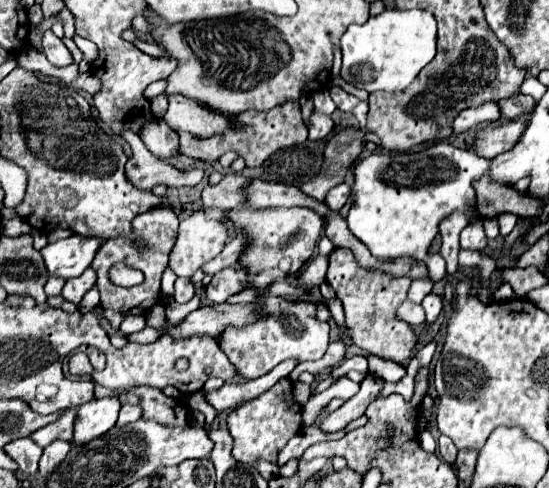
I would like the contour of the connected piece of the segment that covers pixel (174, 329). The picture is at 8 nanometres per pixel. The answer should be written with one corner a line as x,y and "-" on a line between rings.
214,303
208,307
198,307
192,311
182,323
178,325
168,325
164,317
164,307
154,305
146,313
146,325
154,327
166,335
172,335
174,339
186,339
192,335
208,335
208,337
218,337
226,329
226,325
236,325
242,327
244,323
252,321
252,313
256,313
254,303
250,305
230,305
230,303

